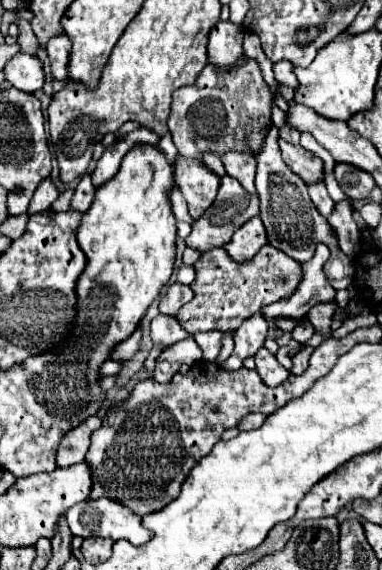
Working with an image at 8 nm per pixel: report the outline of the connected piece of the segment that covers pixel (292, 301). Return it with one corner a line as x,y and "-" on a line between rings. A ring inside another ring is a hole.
317,245
311,261
303,263
303,281
297,291
279,303
263,307
265,321
271,329
277,329
277,319
293,319
301,321
307,311
317,303
335,303
335,289
329,285
323,275
323,265
329,259
329,247

